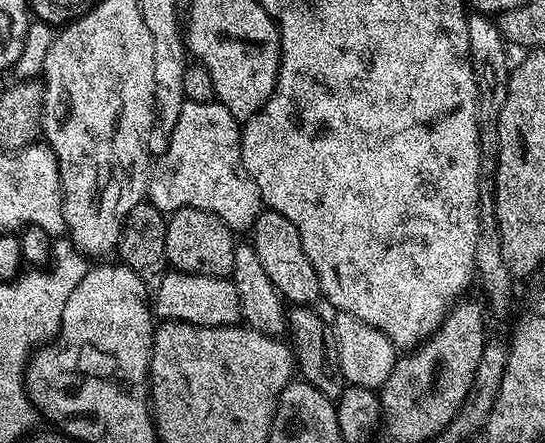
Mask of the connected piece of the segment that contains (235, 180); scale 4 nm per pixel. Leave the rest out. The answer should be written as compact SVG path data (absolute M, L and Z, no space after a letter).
M216 101L182 102L175 129L162 155L152 164L148 202L163 213L184 207L203 209L223 221L234 233L248 232L263 210L261 190L241 160L239 121Z

